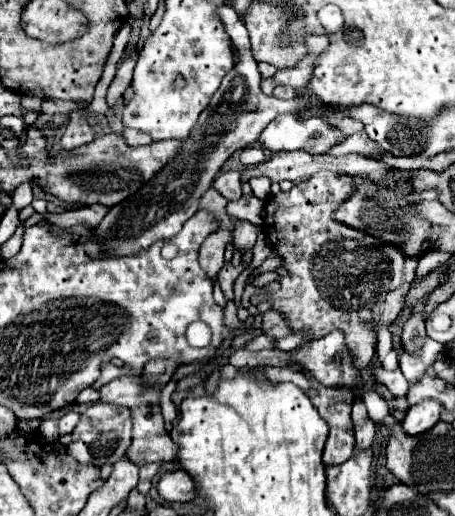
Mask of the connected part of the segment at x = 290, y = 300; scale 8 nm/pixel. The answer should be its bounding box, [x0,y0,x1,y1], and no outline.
[250,170,418,372]

